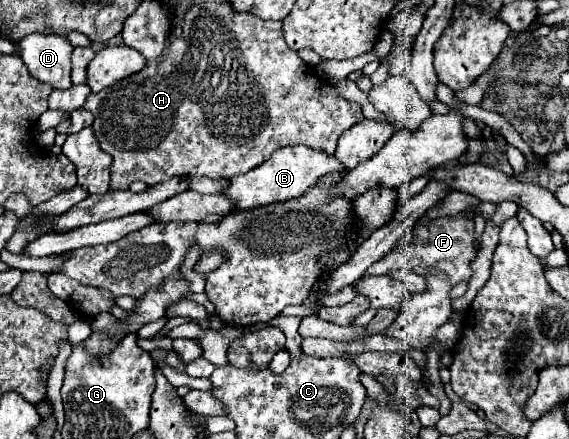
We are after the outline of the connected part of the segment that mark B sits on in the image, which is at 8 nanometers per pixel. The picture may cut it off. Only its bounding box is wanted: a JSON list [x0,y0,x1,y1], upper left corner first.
[224,145,344,209]

